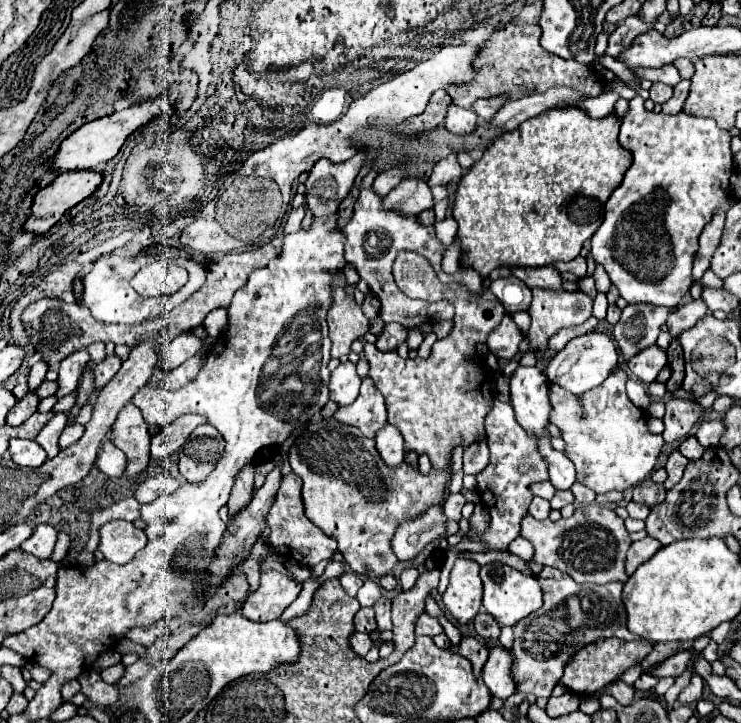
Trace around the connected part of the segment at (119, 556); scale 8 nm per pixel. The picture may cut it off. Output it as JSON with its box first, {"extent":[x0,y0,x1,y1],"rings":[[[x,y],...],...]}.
{"extent":[98,520,148,564],"rings":[[[112,520],[100,528],[100,546],[98,550],[104,554],[108,562],[126,564],[130,562],[138,550],[146,546],[148,538],[144,530],[136,528],[126,520]]]}

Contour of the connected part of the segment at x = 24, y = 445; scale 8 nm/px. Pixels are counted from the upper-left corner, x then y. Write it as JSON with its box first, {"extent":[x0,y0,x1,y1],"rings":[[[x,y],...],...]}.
{"extent":[10,438,48,468],"rings":[[[22,438],[10,440],[10,456],[18,466],[24,466],[24,468],[38,468],[48,458],[36,440],[22,440]]]}

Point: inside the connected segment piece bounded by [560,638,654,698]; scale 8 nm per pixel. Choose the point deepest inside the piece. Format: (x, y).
(596, 665)

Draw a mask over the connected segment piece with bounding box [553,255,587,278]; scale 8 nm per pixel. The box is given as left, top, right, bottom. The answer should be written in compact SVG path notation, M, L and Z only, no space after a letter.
M580 255L570 262L557 262L553 265L560 273L571 272L578 278L584 277L587 273L587 260Z

